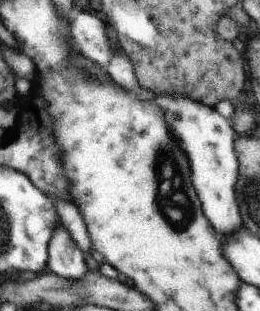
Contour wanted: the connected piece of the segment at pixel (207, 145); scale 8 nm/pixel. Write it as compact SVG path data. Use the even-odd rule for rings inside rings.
M171 96L165 110L169 110L169 126L173 126L177 142L189 150L189 162L193 162L193 186L197 186L196 195L205 218L209 218L209 224L221 236L235 232L241 226L241 218L235 202L237 158L233 152L233 128L215 108L205 106L189 96Z

